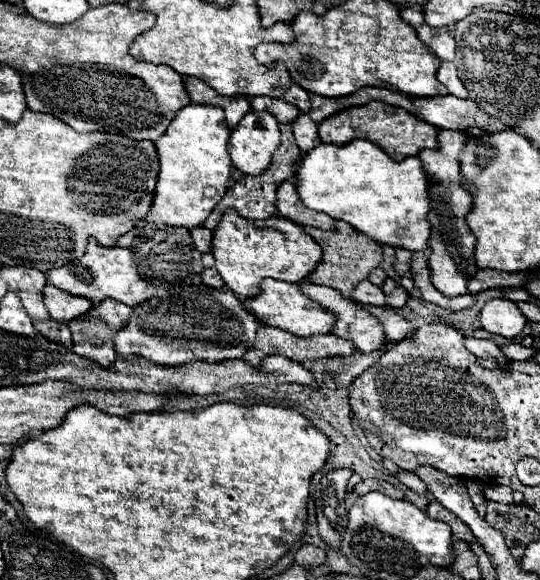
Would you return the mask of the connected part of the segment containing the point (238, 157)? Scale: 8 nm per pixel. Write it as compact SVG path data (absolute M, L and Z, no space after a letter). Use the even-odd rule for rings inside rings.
M250 111L232 131L228 153L236 169L256 177L262 173L280 145L278 121L270 113Z

